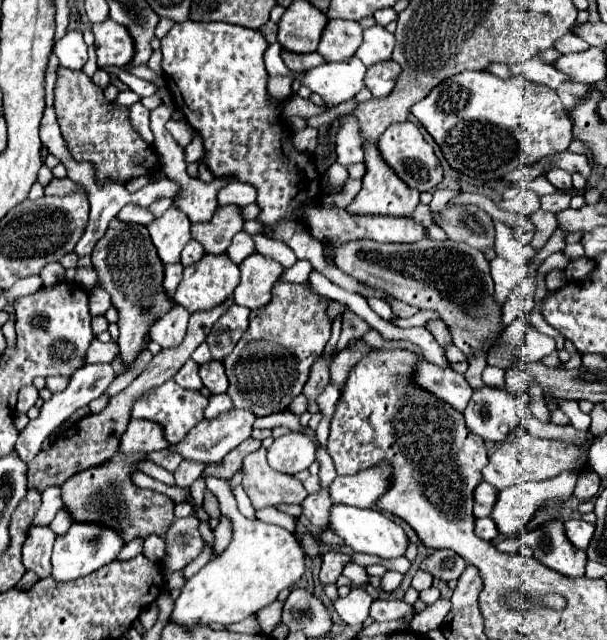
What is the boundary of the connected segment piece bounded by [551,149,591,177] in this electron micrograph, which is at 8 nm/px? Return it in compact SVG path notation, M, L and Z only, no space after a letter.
M567 149L567 151L563 151L563 153L553 155L551 159L555 161L555 165L557 165L557 167L567 169L569 173L579 171L579 173L583 173L585 177L589 177L589 173L591 173L591 165L589 165L587 155L577 155L577 153L571 153L571 151Z

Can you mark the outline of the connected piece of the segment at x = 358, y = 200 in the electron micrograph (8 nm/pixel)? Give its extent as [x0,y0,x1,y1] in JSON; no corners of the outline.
[347,145,419,217]

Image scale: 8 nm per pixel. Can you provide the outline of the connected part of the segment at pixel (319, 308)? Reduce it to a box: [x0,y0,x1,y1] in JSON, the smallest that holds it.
[223,279,331,417]

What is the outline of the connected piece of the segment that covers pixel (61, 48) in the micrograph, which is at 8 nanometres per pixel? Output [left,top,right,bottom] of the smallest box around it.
[53,31,87,69]

